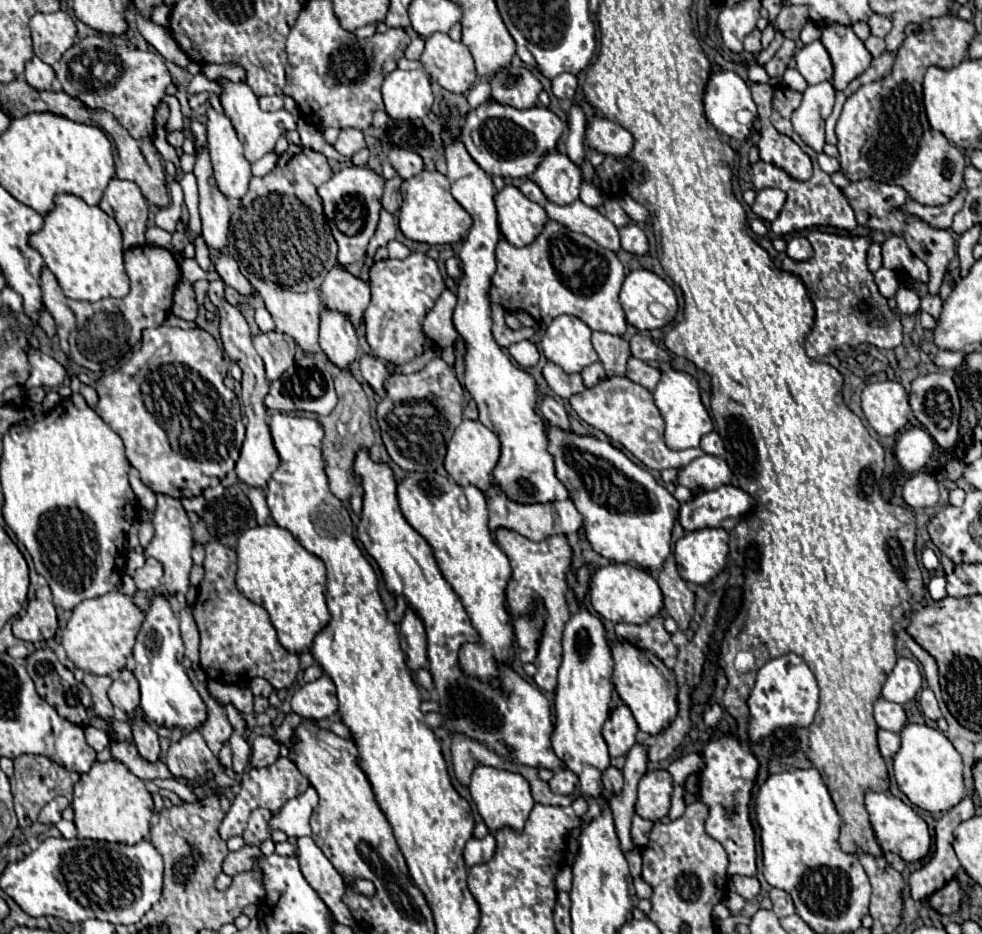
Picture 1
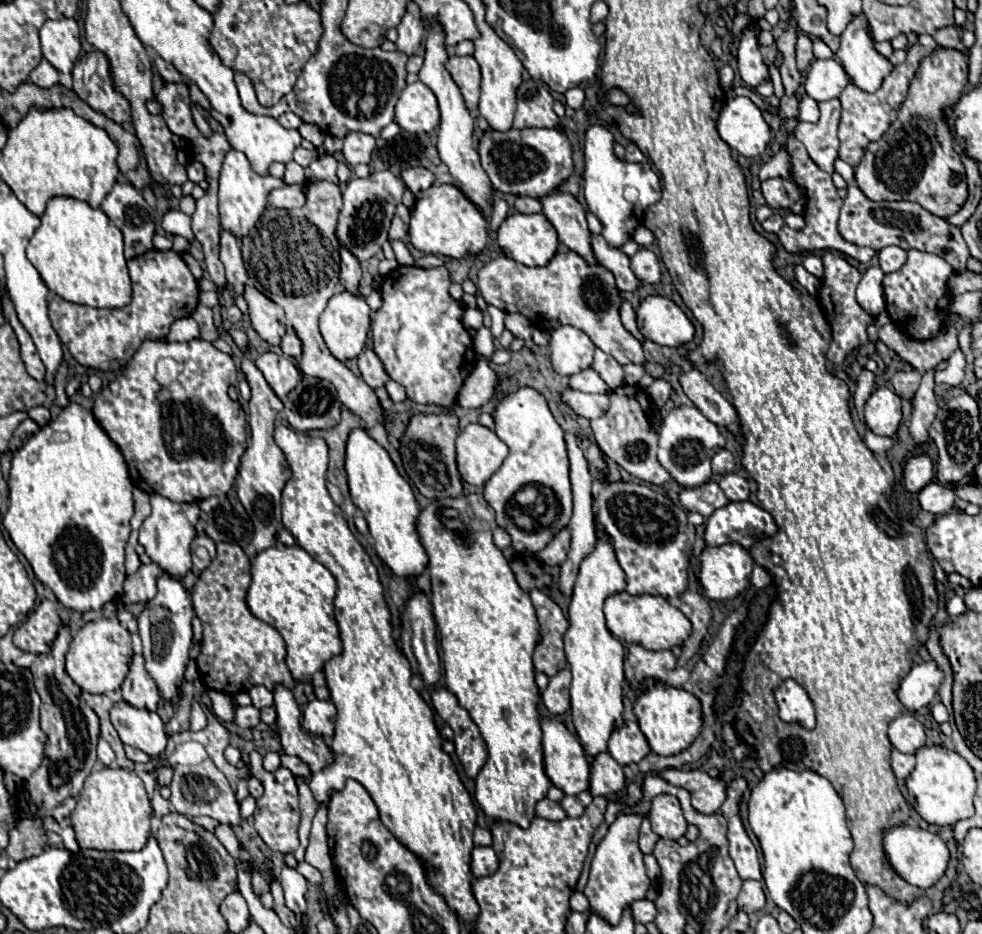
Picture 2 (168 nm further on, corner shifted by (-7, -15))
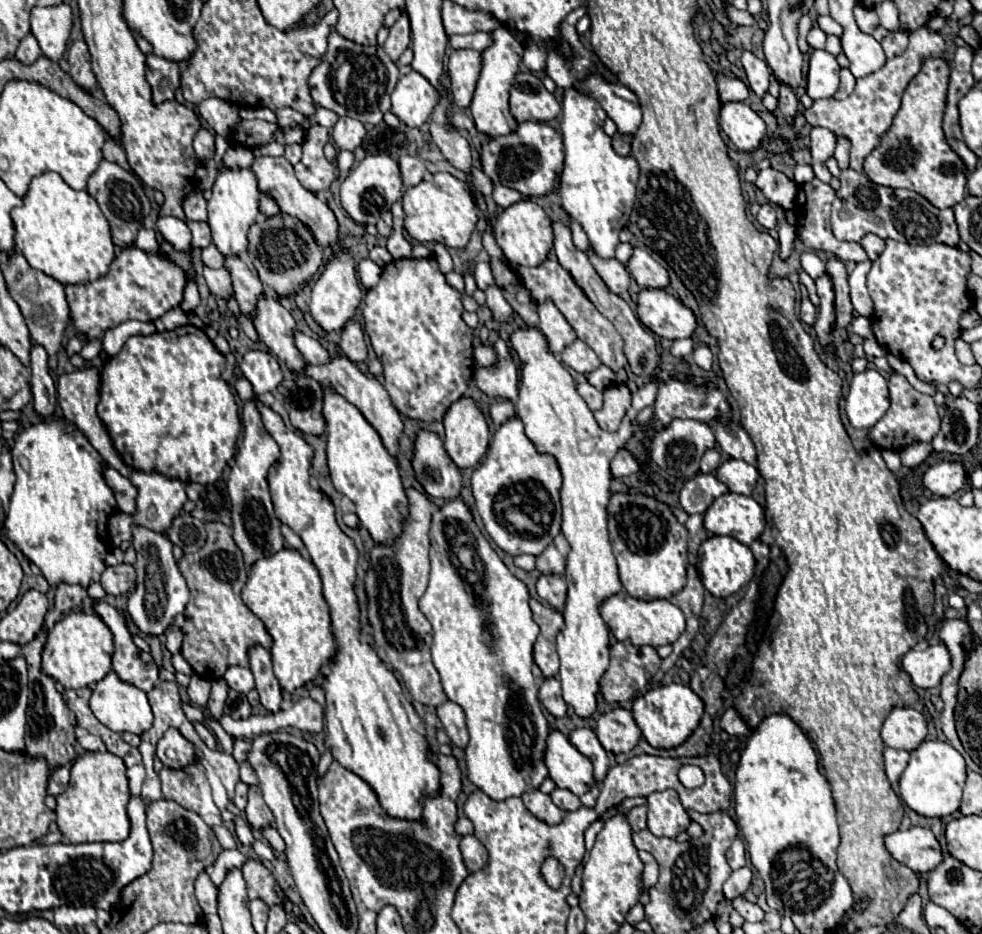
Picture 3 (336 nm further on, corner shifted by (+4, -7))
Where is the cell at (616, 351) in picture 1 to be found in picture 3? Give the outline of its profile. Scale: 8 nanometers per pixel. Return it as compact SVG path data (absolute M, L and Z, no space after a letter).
M575 340L571 346L567 346L561 354L561 360L581 374L589 374L601 366L601 360L595 356L595 352L581 340Z

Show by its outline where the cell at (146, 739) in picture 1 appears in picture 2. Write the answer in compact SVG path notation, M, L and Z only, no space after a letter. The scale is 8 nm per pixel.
M120 700L110 710L110 720L124 744L144 750L150 758L158 758L166 748L164 722L156 712L134 708Z

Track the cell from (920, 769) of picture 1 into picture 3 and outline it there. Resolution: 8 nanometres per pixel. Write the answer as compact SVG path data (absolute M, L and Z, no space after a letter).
M925 740L915 750L911 750L911 760L899 778L899 794L903 802L921 816L945 818L959 810L961 790L965 784L965 760L947 742Z

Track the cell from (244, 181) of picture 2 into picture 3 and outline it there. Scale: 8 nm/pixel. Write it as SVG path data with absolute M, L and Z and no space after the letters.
M221 168L219 176L213 184L213 196L207 202L209 212L209 228L213 236L213 244L219 248L223 256L241 254L247 248L247 232L249 226L257 220L259 214L259 188L255 174L249 168Z

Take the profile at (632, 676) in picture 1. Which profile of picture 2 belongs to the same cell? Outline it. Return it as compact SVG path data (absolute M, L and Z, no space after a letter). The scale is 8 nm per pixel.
M656 684L654 688L648 688L644 694L636 698L634 714L638 718L640 730L648 738L652 752L660 756L672 756L686 750L702 732L700 700L684 688L672 688L666 684Z

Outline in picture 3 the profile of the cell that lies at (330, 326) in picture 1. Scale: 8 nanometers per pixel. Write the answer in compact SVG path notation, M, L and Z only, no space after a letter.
M337 250L333 260L327 264L325 272L313 284L313 294L311 294L311 304L309 304L311 316L325 332L341 332L343 326L349 320L353 320L359 302L361 302L361 290L359 290L359 282L355 276L353 256L349 252Z

